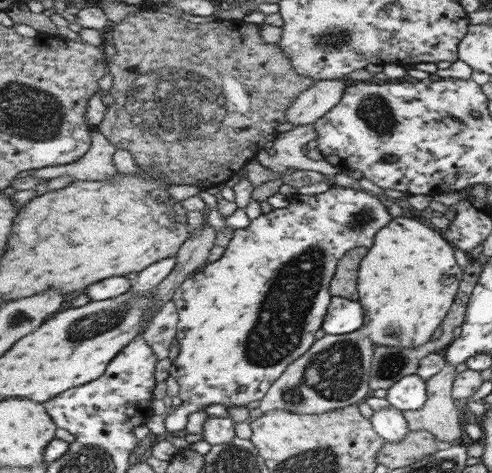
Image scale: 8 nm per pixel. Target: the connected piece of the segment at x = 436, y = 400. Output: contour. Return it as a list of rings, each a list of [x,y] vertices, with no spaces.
[[[456,364],[447,365],[436,376],[427,380],[428,402],[423,409],[403,411],[410,431],[428,431],[440,441],[440,447],[458,443],[464,434],[462,426],[463,409],[453,397],[453,386],[456,380]]]

